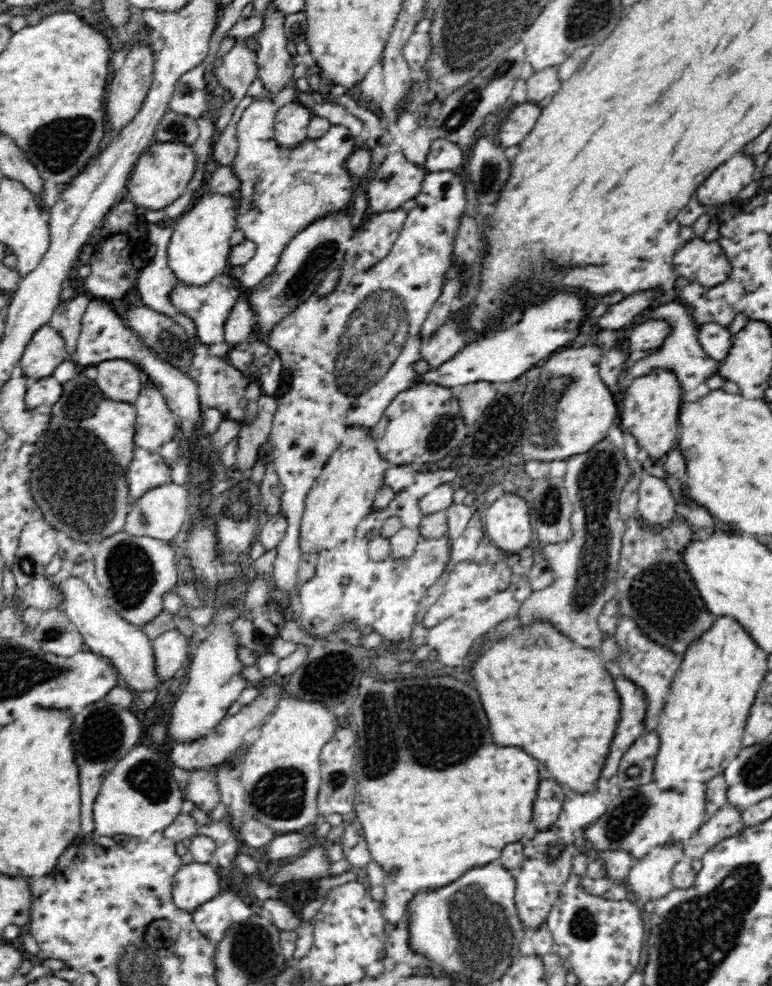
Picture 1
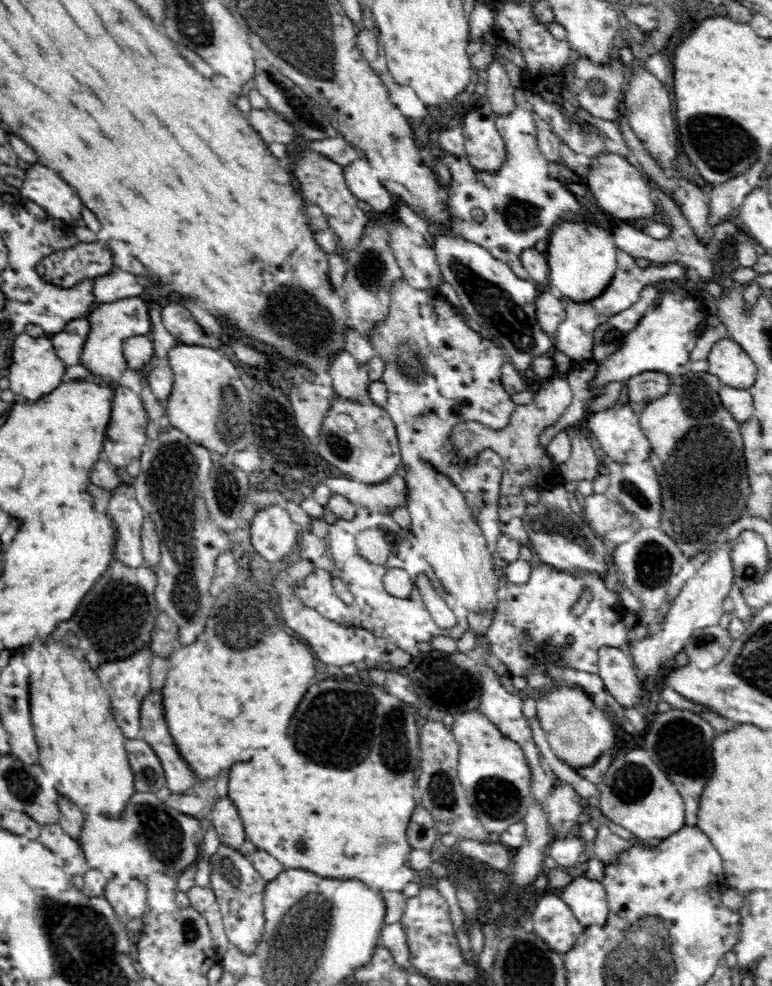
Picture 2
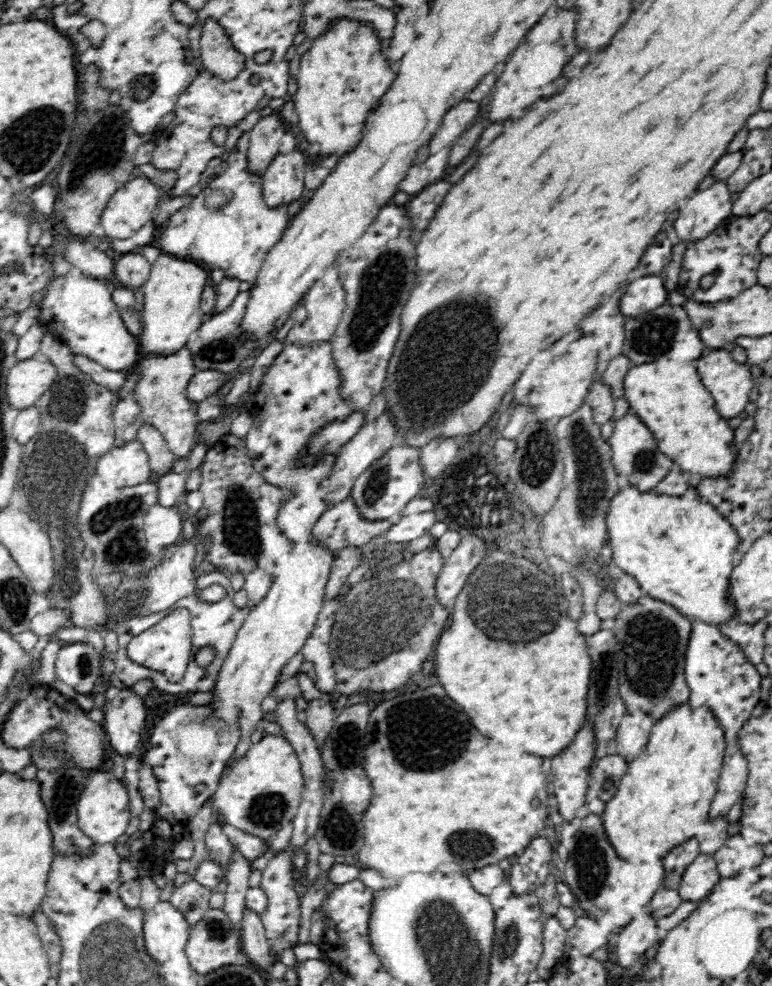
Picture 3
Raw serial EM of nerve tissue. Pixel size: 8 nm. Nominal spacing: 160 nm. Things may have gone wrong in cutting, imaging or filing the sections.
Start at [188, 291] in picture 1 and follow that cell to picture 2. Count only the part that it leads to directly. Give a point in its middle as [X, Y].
[574, 338]

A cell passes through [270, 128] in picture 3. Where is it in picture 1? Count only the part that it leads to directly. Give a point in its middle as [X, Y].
[275, 64]

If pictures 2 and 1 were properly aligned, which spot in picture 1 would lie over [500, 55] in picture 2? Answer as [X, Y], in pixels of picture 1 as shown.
[271, 55]

